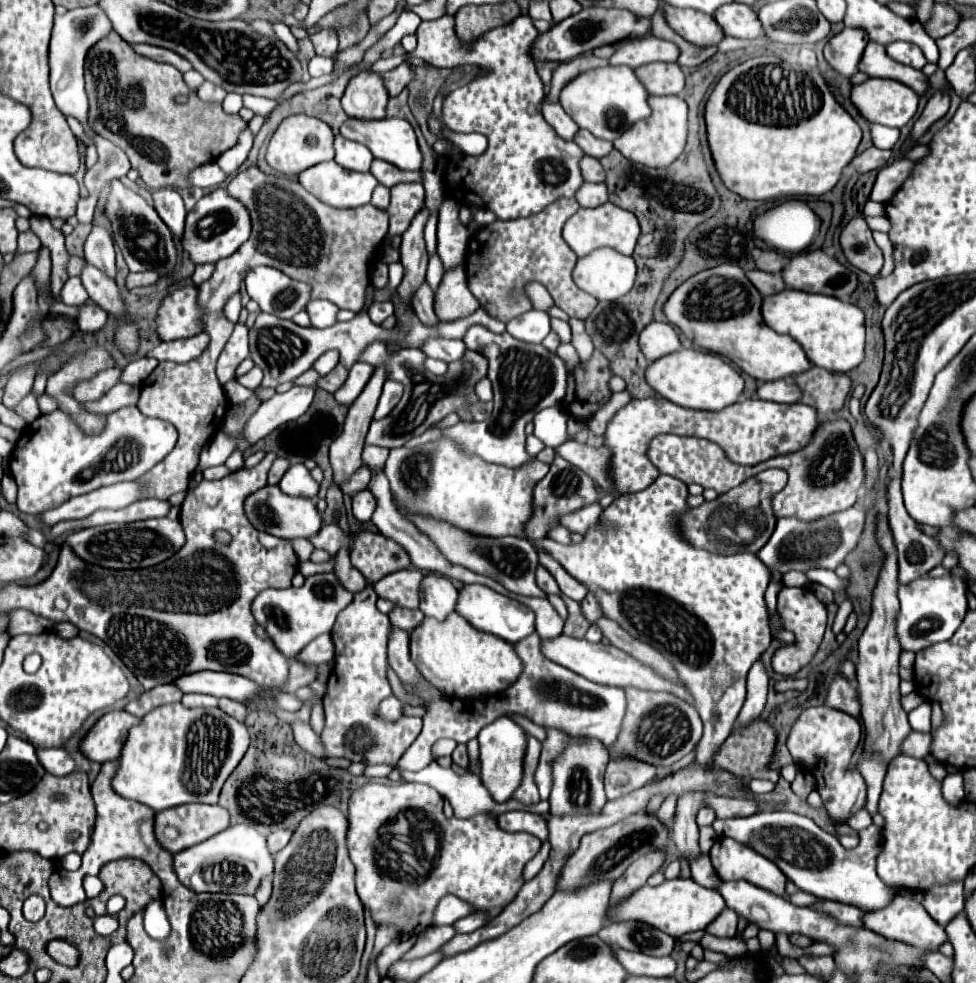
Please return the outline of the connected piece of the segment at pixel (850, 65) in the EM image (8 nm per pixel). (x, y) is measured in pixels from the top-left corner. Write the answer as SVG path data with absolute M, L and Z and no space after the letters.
M845 28L825 44L825 60L833 70L851 80L851 76L859 72L859 62L867 42L869 40L863 30Z

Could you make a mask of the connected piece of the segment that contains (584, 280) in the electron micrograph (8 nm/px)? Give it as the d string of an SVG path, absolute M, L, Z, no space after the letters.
M599 248L577 260L573 280L597 300L617 300L635 282L635 260L611 248Z

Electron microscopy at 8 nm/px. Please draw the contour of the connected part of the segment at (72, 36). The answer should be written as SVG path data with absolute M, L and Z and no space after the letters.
M87 6L87 8L75 8L67 10L65 14L55 14L55 24L53 24L53 34L51 34L51 46L49 46L49 66L51 66L51 92L55 98L57 108L65 114L69 112L81 124L89 126L89 102L87 102L87 92L85 92L85 82L83 82L83 62L87 50L105 38L111 32L111 22L109 18L97 8L97 6Z

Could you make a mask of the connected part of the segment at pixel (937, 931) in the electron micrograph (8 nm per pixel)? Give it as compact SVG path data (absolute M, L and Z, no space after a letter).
M895 896L895 900L879 910L879 912L867 912L867 916L863 918L865 928L873 930L875 934L887 938L887 940L895 940L895 942L903 942L903 944L911 944L913 948L921 948L921 950L939 950L941 944L947 942L947 932L941 924L937 924L929 912L915 900L909 898L901 898Z

